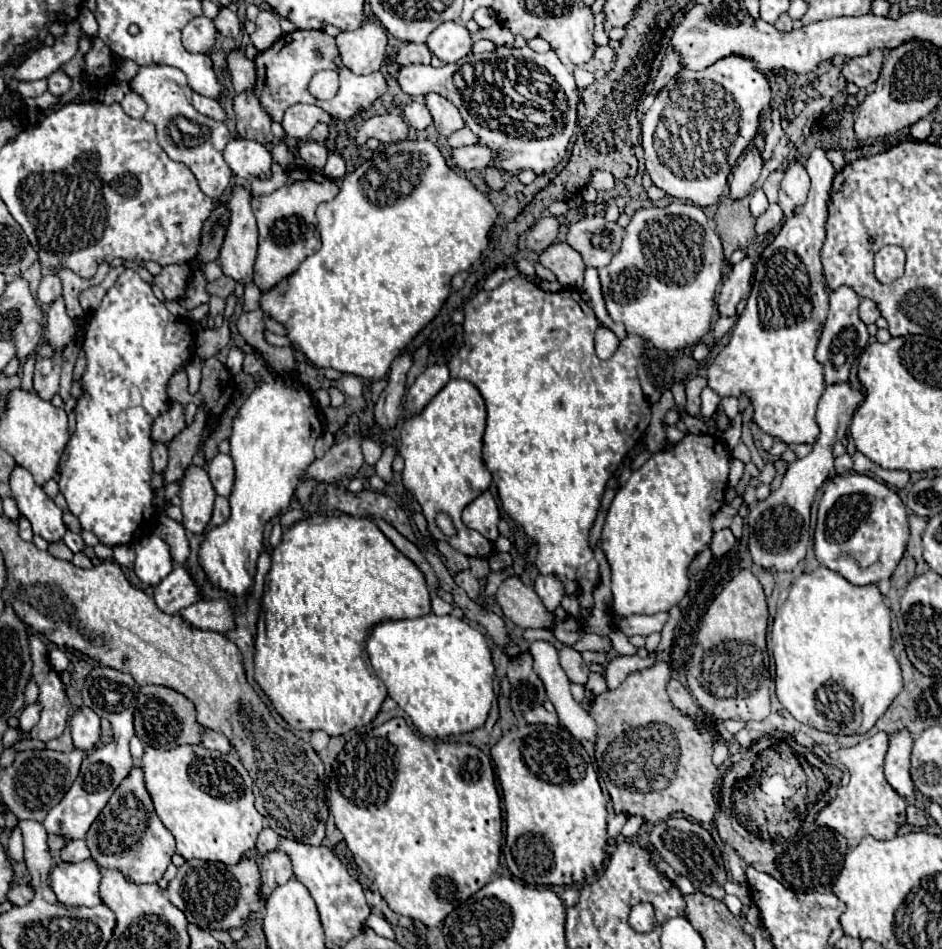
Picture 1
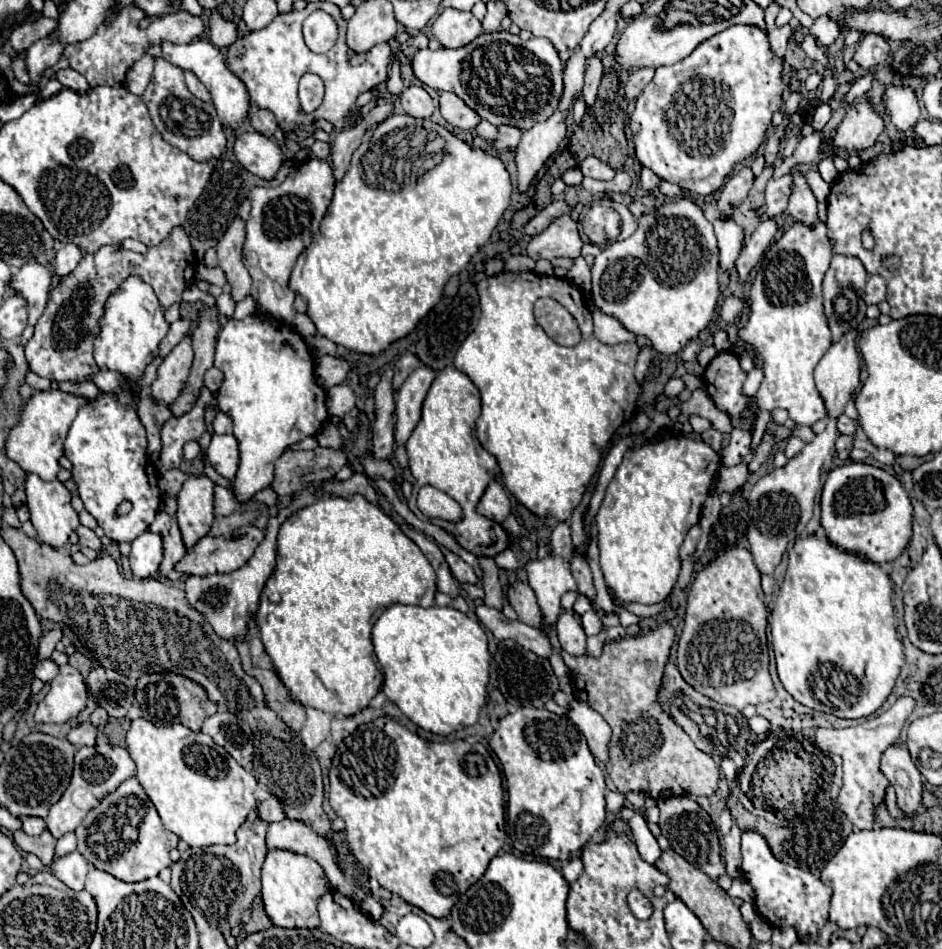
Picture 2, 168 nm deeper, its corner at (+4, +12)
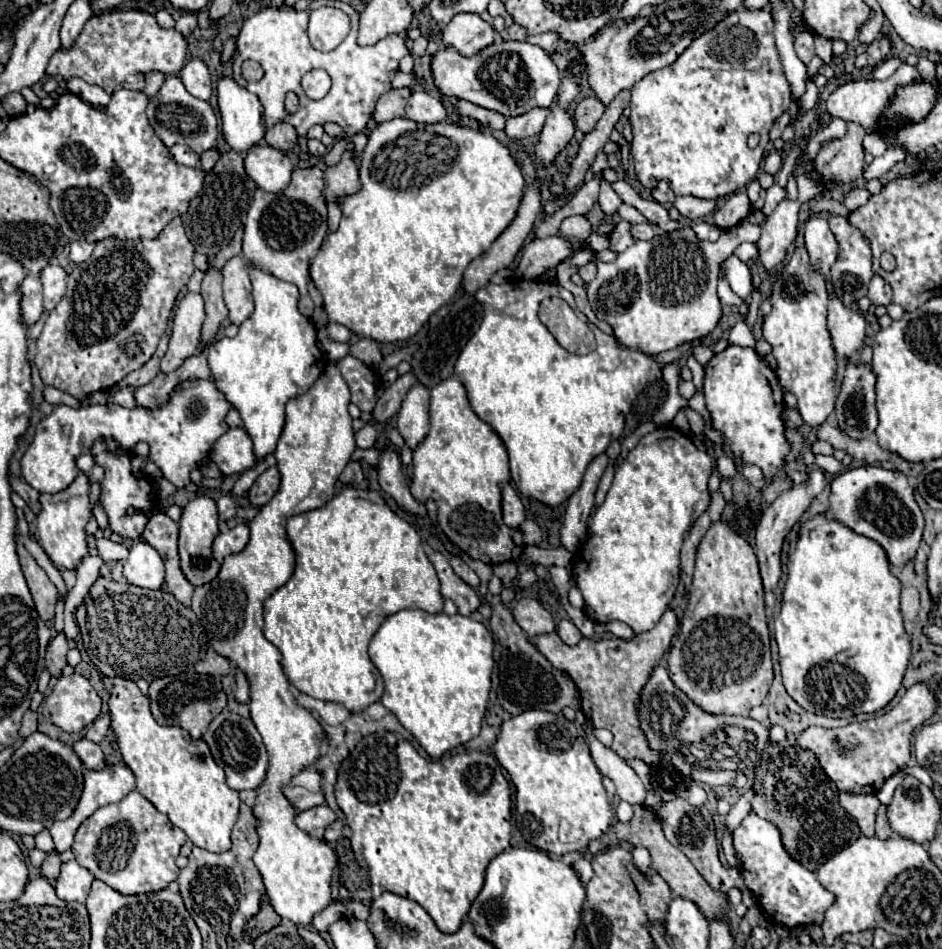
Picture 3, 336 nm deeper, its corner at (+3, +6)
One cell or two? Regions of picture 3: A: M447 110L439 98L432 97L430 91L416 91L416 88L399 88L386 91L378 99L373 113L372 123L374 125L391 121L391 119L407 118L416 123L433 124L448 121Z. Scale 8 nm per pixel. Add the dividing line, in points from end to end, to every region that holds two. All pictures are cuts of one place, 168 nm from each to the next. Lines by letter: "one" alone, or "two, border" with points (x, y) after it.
A: two, border (412, 89), (405, 104), (405, 117)

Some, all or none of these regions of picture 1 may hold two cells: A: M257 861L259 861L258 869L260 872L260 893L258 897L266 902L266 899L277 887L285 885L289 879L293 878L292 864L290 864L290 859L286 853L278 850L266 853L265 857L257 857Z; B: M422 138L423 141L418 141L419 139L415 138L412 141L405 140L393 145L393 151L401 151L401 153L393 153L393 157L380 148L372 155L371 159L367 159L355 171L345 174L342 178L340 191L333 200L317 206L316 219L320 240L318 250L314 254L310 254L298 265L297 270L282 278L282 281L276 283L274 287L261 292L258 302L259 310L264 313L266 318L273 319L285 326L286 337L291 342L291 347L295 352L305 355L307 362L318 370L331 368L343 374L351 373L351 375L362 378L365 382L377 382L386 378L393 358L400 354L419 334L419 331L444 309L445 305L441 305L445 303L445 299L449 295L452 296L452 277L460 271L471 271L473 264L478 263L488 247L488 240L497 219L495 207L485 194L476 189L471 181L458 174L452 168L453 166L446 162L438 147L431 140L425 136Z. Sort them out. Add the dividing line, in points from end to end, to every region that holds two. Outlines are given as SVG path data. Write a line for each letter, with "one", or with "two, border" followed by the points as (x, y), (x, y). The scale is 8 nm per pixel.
A: one
B: one

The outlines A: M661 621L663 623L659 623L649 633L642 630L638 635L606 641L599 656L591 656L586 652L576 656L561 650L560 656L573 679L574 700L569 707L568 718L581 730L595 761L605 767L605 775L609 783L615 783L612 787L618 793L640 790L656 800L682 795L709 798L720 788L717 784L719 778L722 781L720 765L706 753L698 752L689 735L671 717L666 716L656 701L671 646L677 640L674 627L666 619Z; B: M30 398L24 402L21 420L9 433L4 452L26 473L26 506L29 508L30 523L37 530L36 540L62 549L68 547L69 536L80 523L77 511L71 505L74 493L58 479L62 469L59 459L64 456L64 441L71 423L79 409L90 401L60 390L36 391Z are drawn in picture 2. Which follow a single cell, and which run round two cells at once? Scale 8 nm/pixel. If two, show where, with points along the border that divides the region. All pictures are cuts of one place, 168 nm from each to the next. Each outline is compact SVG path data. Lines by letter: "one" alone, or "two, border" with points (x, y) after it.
A: two, border (574, 699), (583, 701), (610, 726), (610, 762), (606, 767)
B: two, border (26, 474), (37, 474), (45, 480), (57, 478)

